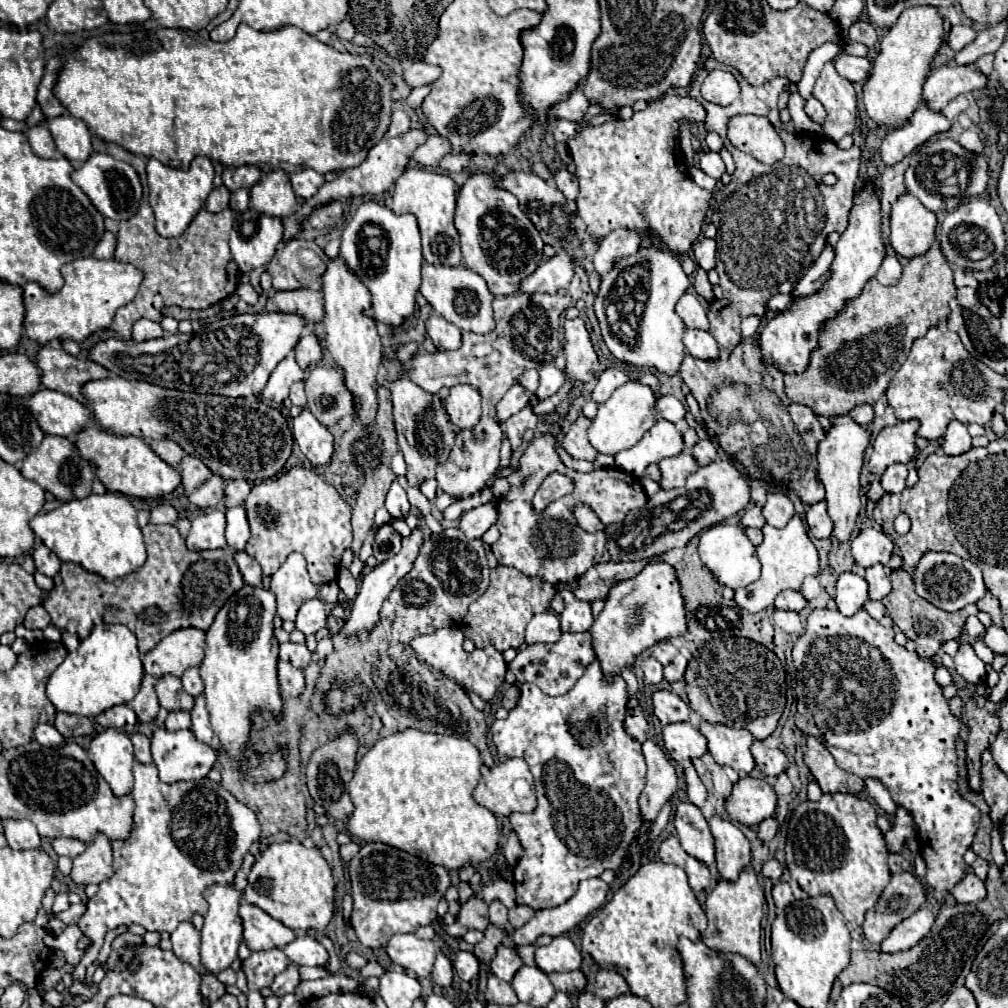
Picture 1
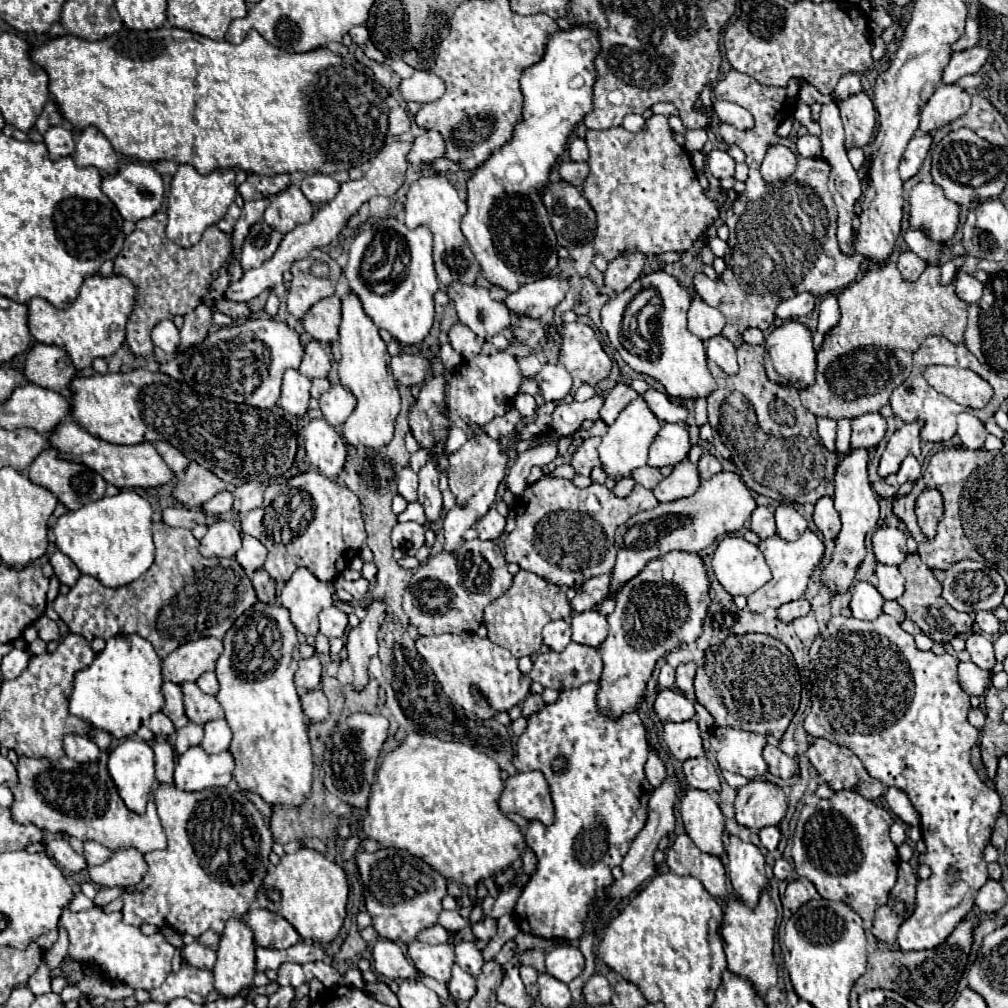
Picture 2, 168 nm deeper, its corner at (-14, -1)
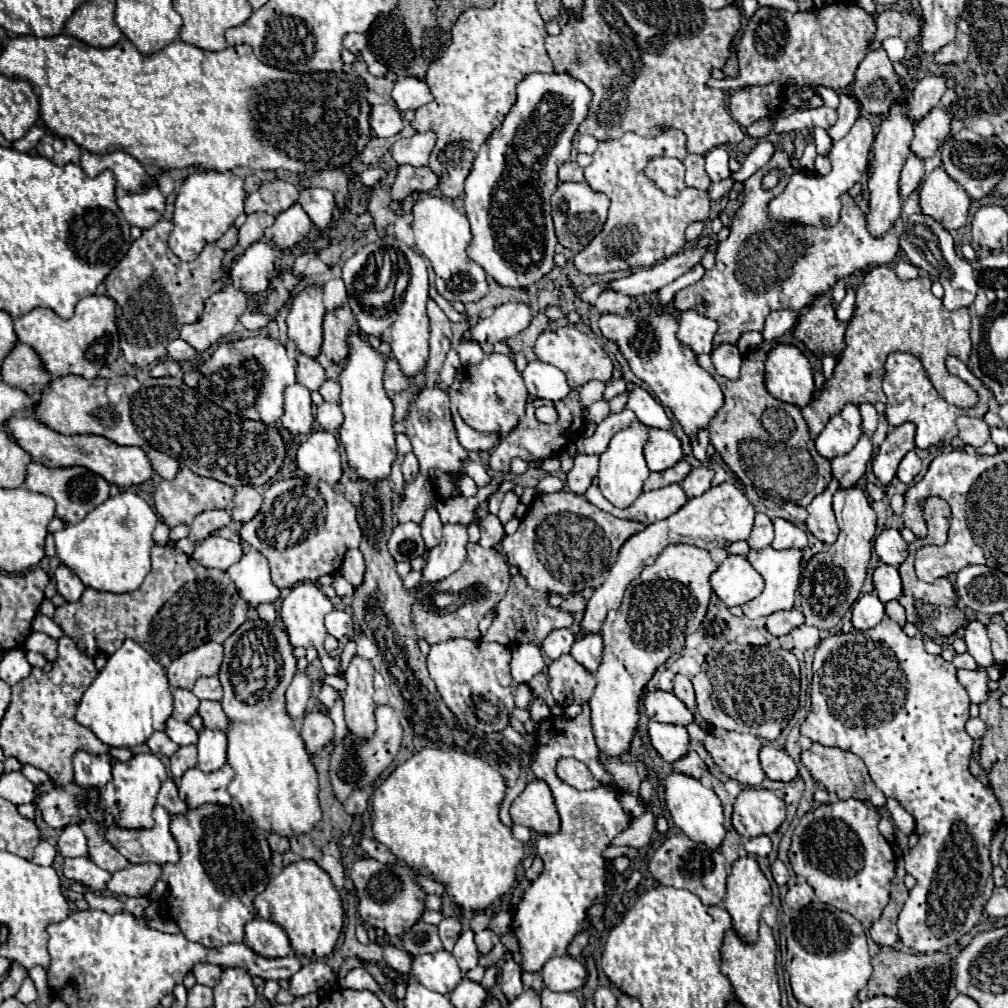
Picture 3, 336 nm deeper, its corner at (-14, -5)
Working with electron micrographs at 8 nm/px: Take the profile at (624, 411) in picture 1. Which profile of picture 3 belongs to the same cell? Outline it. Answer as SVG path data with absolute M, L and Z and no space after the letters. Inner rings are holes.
M634 422L628 430L618 432L612 440L610 446L604 454L600 454L600 472L598 472L598 488L604 494L604 498L614 504L616 508L628 508L634 504L634 500L642 494L644 480L648 478L650 470L646 466L642 448L646 440L646 426L640 422Z

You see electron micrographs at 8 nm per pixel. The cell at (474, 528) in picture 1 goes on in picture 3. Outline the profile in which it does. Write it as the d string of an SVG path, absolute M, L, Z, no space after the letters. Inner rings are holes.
M488 514L482 522L480 522L480 546L484 548L494 548L500 544L500 540L504 538L504 526L500 524L500 520L494 514Z

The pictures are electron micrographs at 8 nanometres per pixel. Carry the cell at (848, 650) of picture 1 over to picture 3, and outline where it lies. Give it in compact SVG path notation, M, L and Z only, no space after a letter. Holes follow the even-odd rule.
M884 618L876 628L866 630L866 632L858 632L852 630L850 634L834 634L828 636L820 642L816 654L814 654L814 676L812 676L812 706L810 712L804 720L804 724L800 726L800 734L808 736L812 742L818 742L822 746L838 746L840 750L850 750L852 754L856 754L858 758L864 760L864 764L868 766L868 772L874 780L874 784L890 798L896 798L900 802L900 806L910 812L916 820L916 834L918 834L918 844L914 848L910 848L904 854L904 862L906 862L906 872L912 874L916 878L916 886L910 890L910 896L898 916L898 936L900 942L916 952L928 954L928 952L938 952L942 948L948 948L950 944L958 942L964 934L968 934L980 920L982 910L986 906L986 900L990 900L992 890L994 890L994 882L992 882L992 862L990 862L990 840L996 832L996 828L1002 822L1002 808L994 796L994 792L986 786L982 786L968 770L968 762L972 756L972 744L974 740L968 736L968 732L964 730L966 720L970 718L968 714L968 706L970 706L970 698L966 694L966 690L960 686L960 682L956 680L956 668L952 662L946 662L942 656L932 656L924 650L924 642L922 638L910 638L906 636L900 626L896 624L896 620L892 618Z

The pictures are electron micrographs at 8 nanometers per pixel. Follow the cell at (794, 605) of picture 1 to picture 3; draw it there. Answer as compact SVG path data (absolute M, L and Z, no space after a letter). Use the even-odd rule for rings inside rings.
M798 608L792 610L784 610L784 612L774 612L766 618L766 630L774 636L784 636L790 630L798 628L804 624L804 616Z

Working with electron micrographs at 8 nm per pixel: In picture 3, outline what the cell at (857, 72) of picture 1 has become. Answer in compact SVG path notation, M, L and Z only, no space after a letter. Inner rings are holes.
M842 94L840 96L840 106L838 106L838 122L834 126L830 126L826 132L828 136L836 142L840 138L846 136L846 132L852 128L852 124L856 122L856 118L860 116L858 112L858 102L852 96Z

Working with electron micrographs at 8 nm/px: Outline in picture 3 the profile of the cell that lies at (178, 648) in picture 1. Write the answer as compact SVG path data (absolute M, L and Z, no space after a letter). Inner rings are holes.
M206 642L168 666L168 680L172 688L192 690L194 682L202 676L216 676L222 666L222 644Z

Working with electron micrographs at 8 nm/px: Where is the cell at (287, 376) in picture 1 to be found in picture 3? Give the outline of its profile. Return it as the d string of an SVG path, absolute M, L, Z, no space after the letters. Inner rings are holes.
M302 384L288 386L282 426L292 434L308 434L312 430L312 422L314 416L310 406L310 390L302 388Z

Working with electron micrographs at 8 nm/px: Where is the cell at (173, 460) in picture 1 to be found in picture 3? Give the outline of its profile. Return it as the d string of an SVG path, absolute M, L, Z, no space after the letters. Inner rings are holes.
M148 450L148 460L150 460L154 472L158 476L162 476L164 480L172 480L178 474L178 470L180 470L178 460L174 460L174 458L158 452L158 450Z

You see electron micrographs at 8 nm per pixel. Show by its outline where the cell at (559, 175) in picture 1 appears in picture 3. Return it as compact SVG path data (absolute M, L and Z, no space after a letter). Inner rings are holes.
M564 162L558 168L558 180L560 182L582 182L584 180L584 170L576 162Z

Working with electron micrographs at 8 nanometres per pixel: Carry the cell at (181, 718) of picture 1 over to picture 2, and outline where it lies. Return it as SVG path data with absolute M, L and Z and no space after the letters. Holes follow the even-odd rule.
M188 722L184 728L178 730L178 738L176 738L176 754L182 754L186 752L186 748L194 746L194 744L200 744L202 742L202 736L204 736L204 730L200 724L194 724L194 722Z

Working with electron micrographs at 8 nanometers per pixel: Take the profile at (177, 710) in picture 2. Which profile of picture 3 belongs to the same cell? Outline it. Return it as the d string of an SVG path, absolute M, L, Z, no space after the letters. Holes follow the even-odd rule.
M176 688L172 690L174 694L174 718L176 720L182 720L182 722L188 722L190 716L198 710L198 704L200 700L190 692L190 690L182 690L182 688Z

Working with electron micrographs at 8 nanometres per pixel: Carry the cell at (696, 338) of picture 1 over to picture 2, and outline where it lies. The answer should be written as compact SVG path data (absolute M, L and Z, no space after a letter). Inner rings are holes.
M722 334L712 336L706 342L706 356L712 360L720 370L726 374L736 374L738 372L738 362L736 362L736 348L726 340Z

